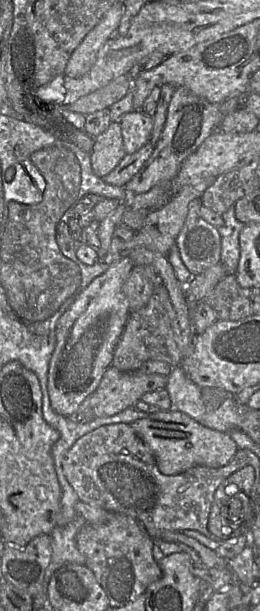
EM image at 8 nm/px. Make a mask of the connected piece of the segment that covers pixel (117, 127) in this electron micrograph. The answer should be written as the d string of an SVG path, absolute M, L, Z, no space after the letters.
M112 122L109 128L95 137L90 153L94 173L103 178L108 175L127 154L120 122Z

